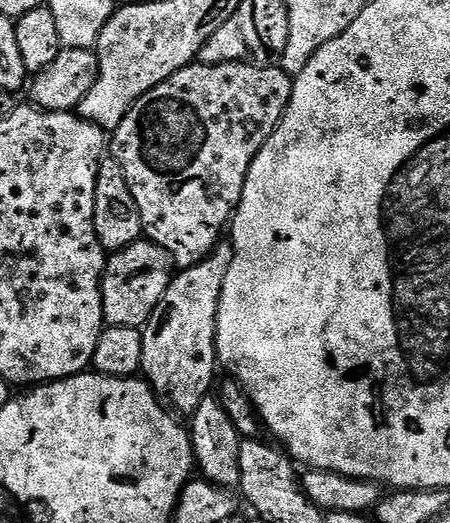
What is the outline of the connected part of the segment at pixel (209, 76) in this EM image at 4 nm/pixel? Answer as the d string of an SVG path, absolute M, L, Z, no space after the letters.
M194 61L175 72L166 83L139 97L112 132L111 155L123 169L123 177L127 177L131 197L139 209L144 238L166 251L174 268L184 269L206 259L222 238L221 230L230 226L241 203L247 173L285 115L293 80L294 76L280 66L207 65Z

